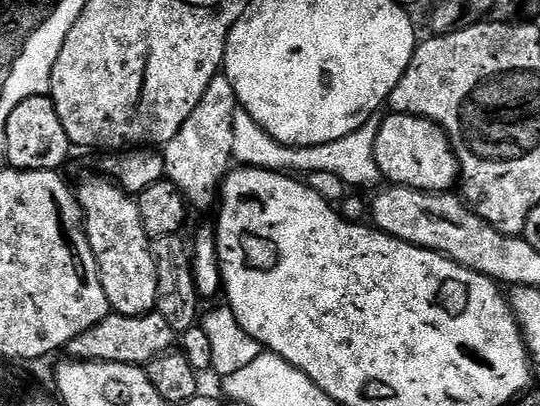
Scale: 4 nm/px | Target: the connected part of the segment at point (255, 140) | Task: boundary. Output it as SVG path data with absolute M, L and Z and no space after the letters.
M239 107L233 115L233 158L240 166L248 169L274 169L276 171L319 170L339 176L347 187L356 185L359 189L367 189L370 185L378 186L381 174L377 167L375 144L377 131L381 131L383 117L376 115L369 118L355 133L345 135L345 139L333 139L333 143L321 143L313 147L289 147L285 143L277 143L248 113Z

